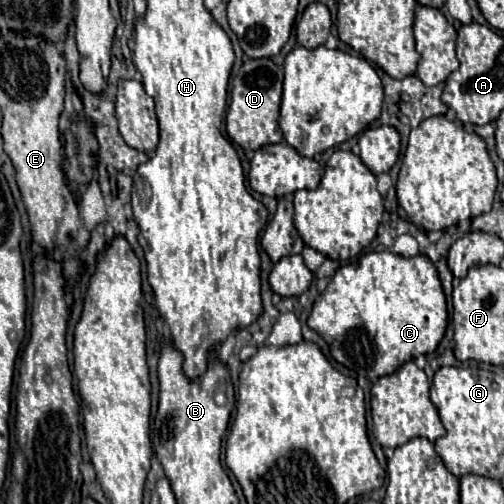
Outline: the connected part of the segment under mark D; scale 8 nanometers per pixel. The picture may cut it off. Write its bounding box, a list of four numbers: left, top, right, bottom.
[225,58,283,150]

